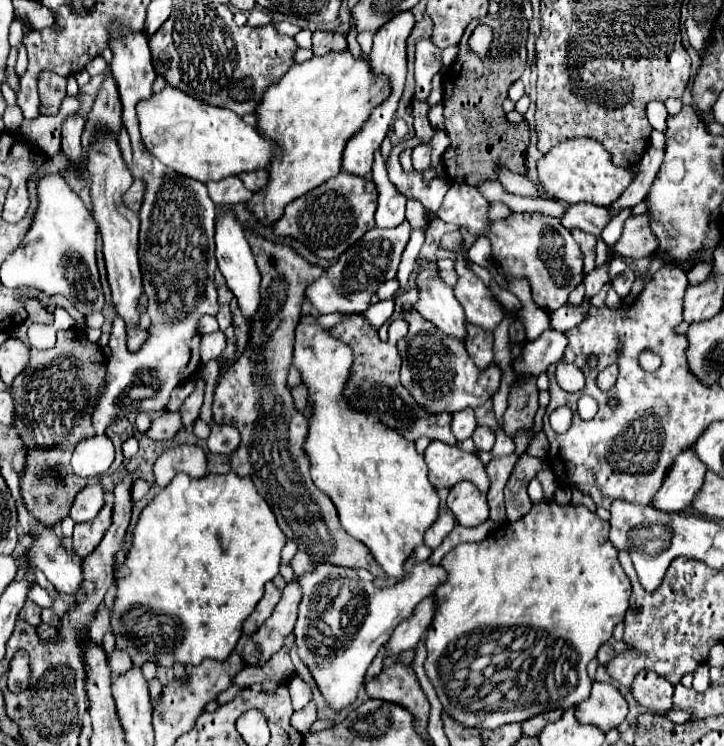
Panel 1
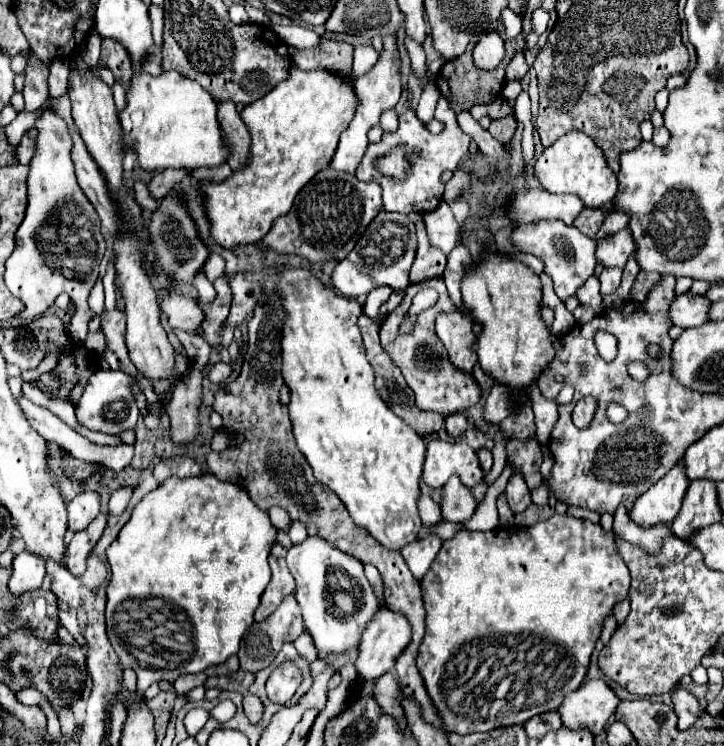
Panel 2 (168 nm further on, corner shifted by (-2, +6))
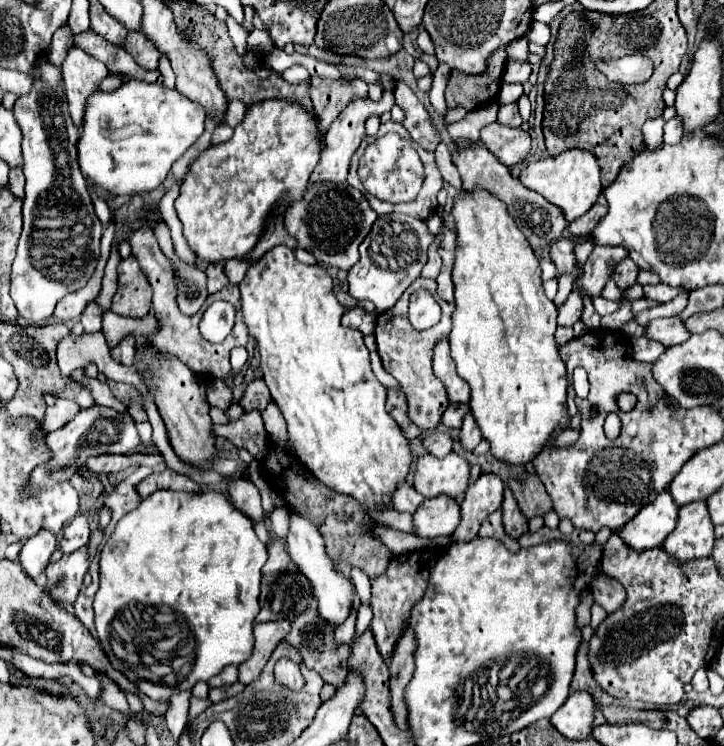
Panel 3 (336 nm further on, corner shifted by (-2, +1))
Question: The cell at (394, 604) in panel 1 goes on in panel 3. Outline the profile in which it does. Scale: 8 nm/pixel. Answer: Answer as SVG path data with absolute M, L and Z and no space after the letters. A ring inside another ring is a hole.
M291 512L291 526L289 526L289 536L285 538L285 544L287 544L287 554L297 564L299 572L303 572L307 576L307 580L311 582L313 596L317 600L317 612L319 612L319 616L327 624L331 624L333 628L341 626L347 620L347 616L351 614L351 610L353 610L353 602L355 602L353 580L349 576L345 576L337 568L337 564L327 556L321 532L309 520L303 520L301 516L295 516Z

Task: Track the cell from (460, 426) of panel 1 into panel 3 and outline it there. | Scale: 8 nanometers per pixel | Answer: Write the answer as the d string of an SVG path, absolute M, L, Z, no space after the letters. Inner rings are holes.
M437 430L437 432L427 432L423 438L423 444L433 456L447 456L453 450L453 438L447 430Z

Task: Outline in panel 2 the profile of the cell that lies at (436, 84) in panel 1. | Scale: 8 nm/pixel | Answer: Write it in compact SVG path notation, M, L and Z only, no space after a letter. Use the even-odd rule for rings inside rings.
M441 95L437 107L435 110L434 118L444 124L444 129L439 135L431 135L425 125L417 119L415 111L407 109L405 113L399 115L399 129L393 131L393 133L384 132L380 142L369 143L357 171L355 171L355 177L361 179L361 181L377 181L381 187L383 187L383 209L385 211L399 211L399 213L427 213L427 211L433 211L439 207L439 203L443 201L443 185L441 185L441 173L451 169L451 167L457 167L461 159L467 155L469 145L471 145L471 135L463 135L463 131L459 129L457 121L455 121L455 115L451 104L447 101L446 97ZM399 143L405 143L407 149L415 149L419 151L415 155L415 159L411 157L411 171L407 175L407 179L403 181L397 181L397 179L391 179L391 177L385 177L381 175L379 171L375 171L375 157L377 155L385 155L387 151L391 151L395 145Z

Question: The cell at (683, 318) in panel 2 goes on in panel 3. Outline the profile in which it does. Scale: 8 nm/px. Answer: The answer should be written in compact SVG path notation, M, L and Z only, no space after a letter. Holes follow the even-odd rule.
M671 316L671 318L657 318L657 320L649 322L647 336L663 342L665 346L675 346L675 344L681 344L683 340L687 340L691 336L691 332L687 330L687 326L683 324L683 320L679 316Z

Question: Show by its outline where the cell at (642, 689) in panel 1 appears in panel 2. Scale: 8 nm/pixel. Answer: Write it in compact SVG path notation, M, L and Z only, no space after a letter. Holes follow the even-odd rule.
M677 689L677 691L673 693L673 703L675 703L675 713L677 713L677 717L679 717L679 725L685 725L685 729L693 727L695 721L699 719L699 715L705 711L705 709L699 705L697 697L691 695L691 693L685 691L685 689Z

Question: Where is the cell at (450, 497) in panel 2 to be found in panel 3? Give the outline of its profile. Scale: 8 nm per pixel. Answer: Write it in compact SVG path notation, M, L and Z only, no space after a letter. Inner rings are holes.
M435 496L417 508L413 518L419 536L435 538L455 532L461 520L461 508L451 496Z

